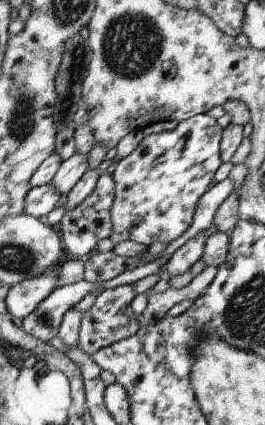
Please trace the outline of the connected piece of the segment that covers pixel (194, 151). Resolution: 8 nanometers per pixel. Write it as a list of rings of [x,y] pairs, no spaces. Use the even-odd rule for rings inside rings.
[[[208,113],[181,121],[173,130],[145,135],[137,148],[117,163],[112,174],[115,192],[110,208],[112,230],[109,237],[113,244],[133,241],[149,247],[154,242],[169,244],[176,241],[191,226],[199,198],[215,183],[213,176],[221,166],[222,140],[217,120]]]

